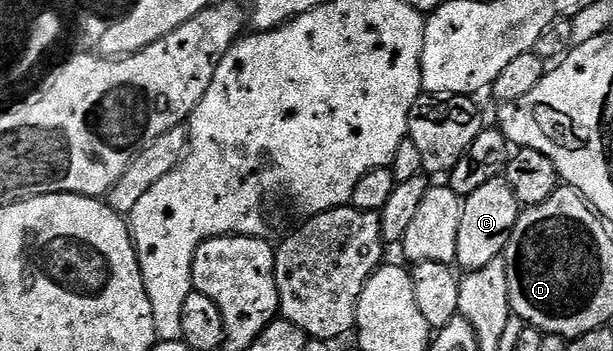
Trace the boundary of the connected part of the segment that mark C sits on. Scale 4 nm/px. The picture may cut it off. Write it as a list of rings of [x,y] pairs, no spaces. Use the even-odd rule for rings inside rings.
[[[502,178],[486,182],[486,186],[478,186],[474,194],[463,197],[462,218],[458,222],[458,254],[456,264],[461,269],[476,272],[482,266],[501,259],[504,247],[518,222],[522,205],[514,198],[514,190]]]

